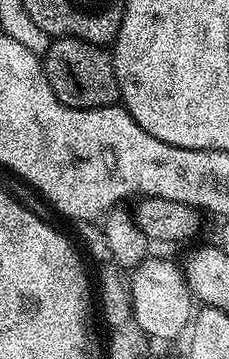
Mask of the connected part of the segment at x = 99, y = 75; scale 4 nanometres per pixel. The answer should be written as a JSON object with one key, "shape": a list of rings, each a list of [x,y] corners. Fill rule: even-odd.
{"shape":[[[58,36],[49,43],[42,57],[50,90],[71,108],[111,108],[120,100],[118,78],[114,74],[112,54],[107,47],[91,44],[82,38]]]}

